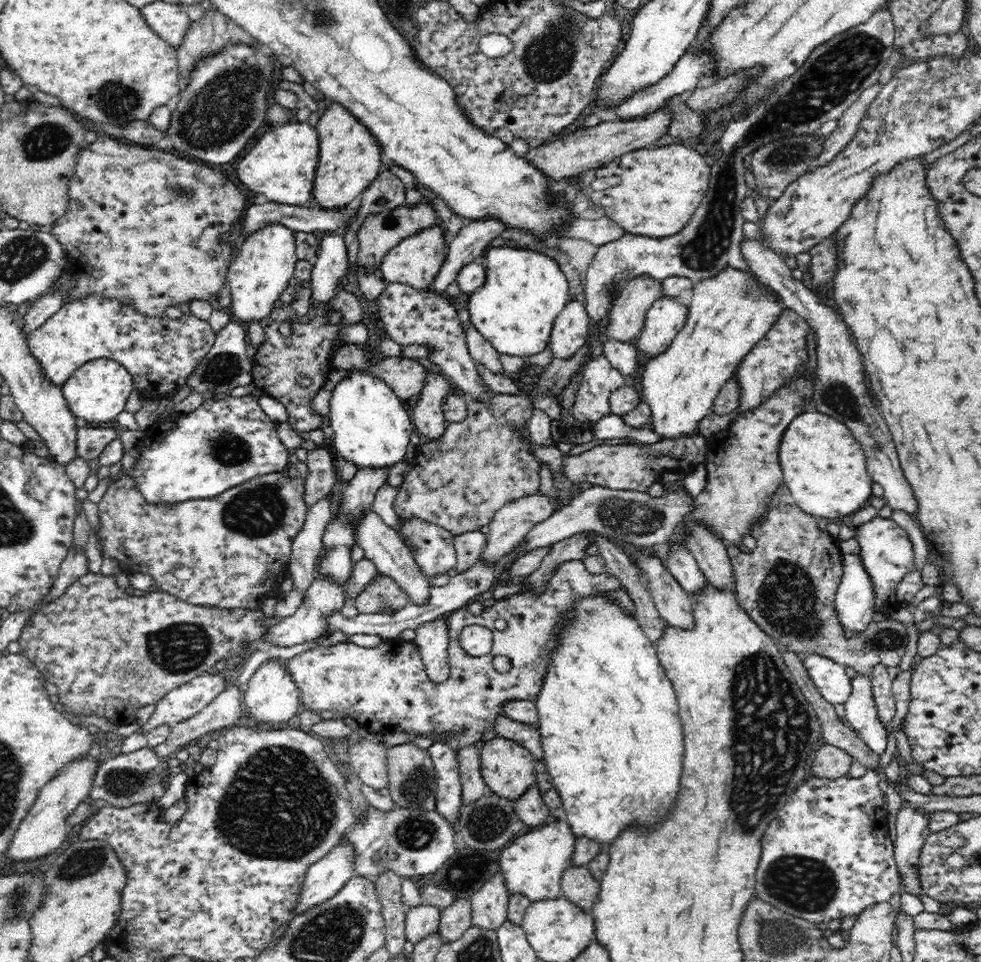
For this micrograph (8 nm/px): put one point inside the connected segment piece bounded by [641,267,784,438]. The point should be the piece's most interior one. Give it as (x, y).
(729, 313)

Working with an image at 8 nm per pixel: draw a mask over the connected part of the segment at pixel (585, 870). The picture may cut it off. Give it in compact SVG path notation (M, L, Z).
M588 865L572 866L565 870L561 886L562 896L590 914L599 895L600 882L592 877Z

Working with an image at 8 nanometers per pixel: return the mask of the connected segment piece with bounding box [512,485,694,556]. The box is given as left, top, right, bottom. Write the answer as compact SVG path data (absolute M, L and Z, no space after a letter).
M593 485L578 494L578 497L574 497L568 506L562 507L546 520L536 524L512 551L516 551L516 554L519 552L519 556L522 556L528 551L551 546L584 530L596 531L611 540L613 538L636 547L653 547L661 542L667 543L684 515L688 515L693 509L693 498L694 496L690 496L683 489L656 498L648 492L614 490Z

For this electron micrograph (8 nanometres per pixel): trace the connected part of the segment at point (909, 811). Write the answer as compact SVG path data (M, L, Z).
M906 800L901 802L895 825L894 856L902 891L918 896L924 892L917 875L919 856L930 832L930 825L923 812Z

